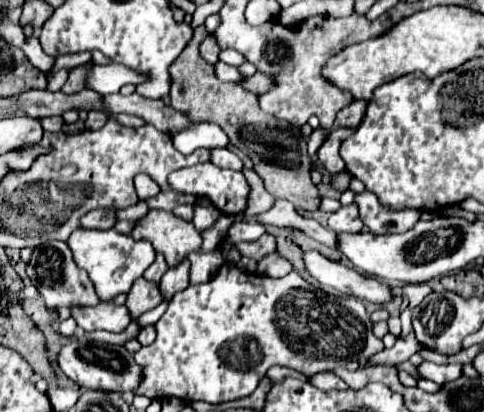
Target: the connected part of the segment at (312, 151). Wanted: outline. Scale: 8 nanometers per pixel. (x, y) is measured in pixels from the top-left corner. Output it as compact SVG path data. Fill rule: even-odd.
M319 127L319 129L315 129L315 131L311 133L307 140L308 154L311 158L316 156L317 150L323 143L323 137L327 137L329 131L331 131L331 129L321 129L321 127Z

